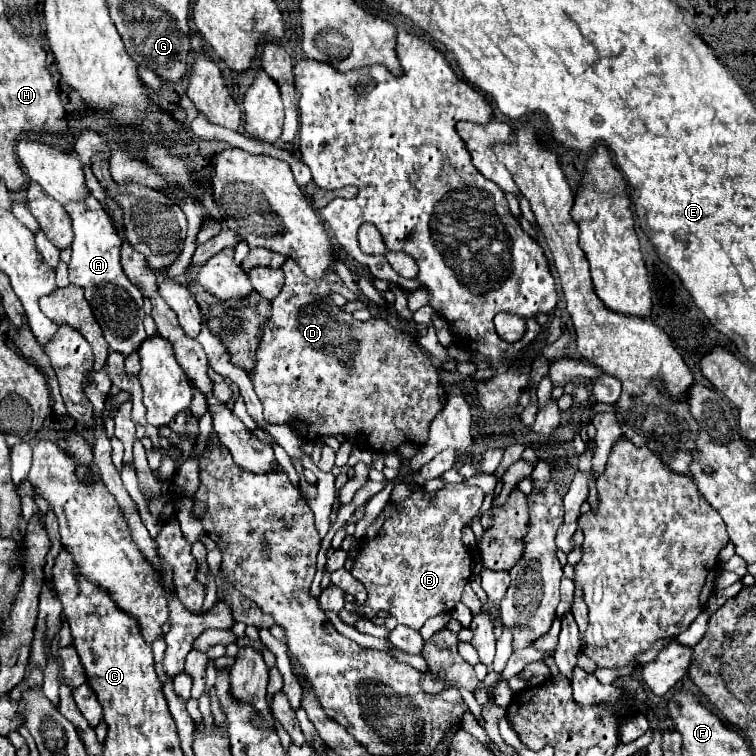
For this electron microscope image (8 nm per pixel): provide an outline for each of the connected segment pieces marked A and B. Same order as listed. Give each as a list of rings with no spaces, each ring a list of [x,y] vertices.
[[[86,195],[84,199],[76,201],[74,205],[64,205],[72,219],[74,229],[74,243],[72,243],[72,259],[68,265],[70,283],[84,287],[86,299],[94,311],[98,325],[104,331],[104,337],[112,351],[122,355],[130,355],[146,337],[142,319],[142,293],[138,287],[124,275],[120,265],[120,237],[114,229],[108,213],[100,205],[94,195]]]
[[[448,483],[442,489],[436,491],[436,501],[428,503],[430,497],[420,495],[420,487],[412,497],[408,497],[402,503],[388,503],[382,511],[382,515],[374,521],[374,525],[368,527],[366,533],[366,547],[362,549],[362,555],[354,559],[352,575],[364,583],[368,591],[368,601],[364,607],[356,607],[356,611],[364,613],[368,619],[372,619],[378,611],[392,613],[398,623],[408,625],[412,629],[420,629],[424,621],[438,613],[450,613],[456,603],[460,601],[460,593],[466,585],[466,581],[472,575],[470,569],[470,555],[466,555],[462,545],[462,527],[470,525],[472,517],[478,513],[482,505],[482,489],[480,487],[466,487]]]

